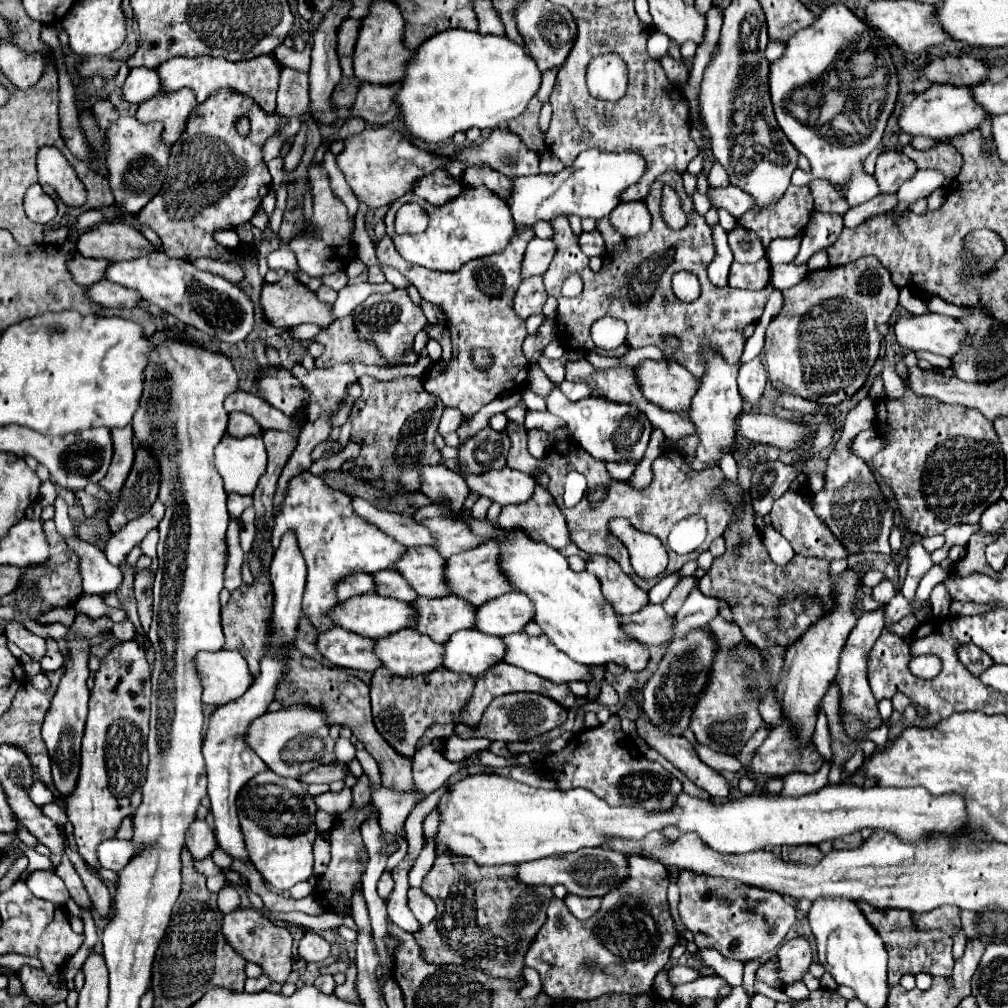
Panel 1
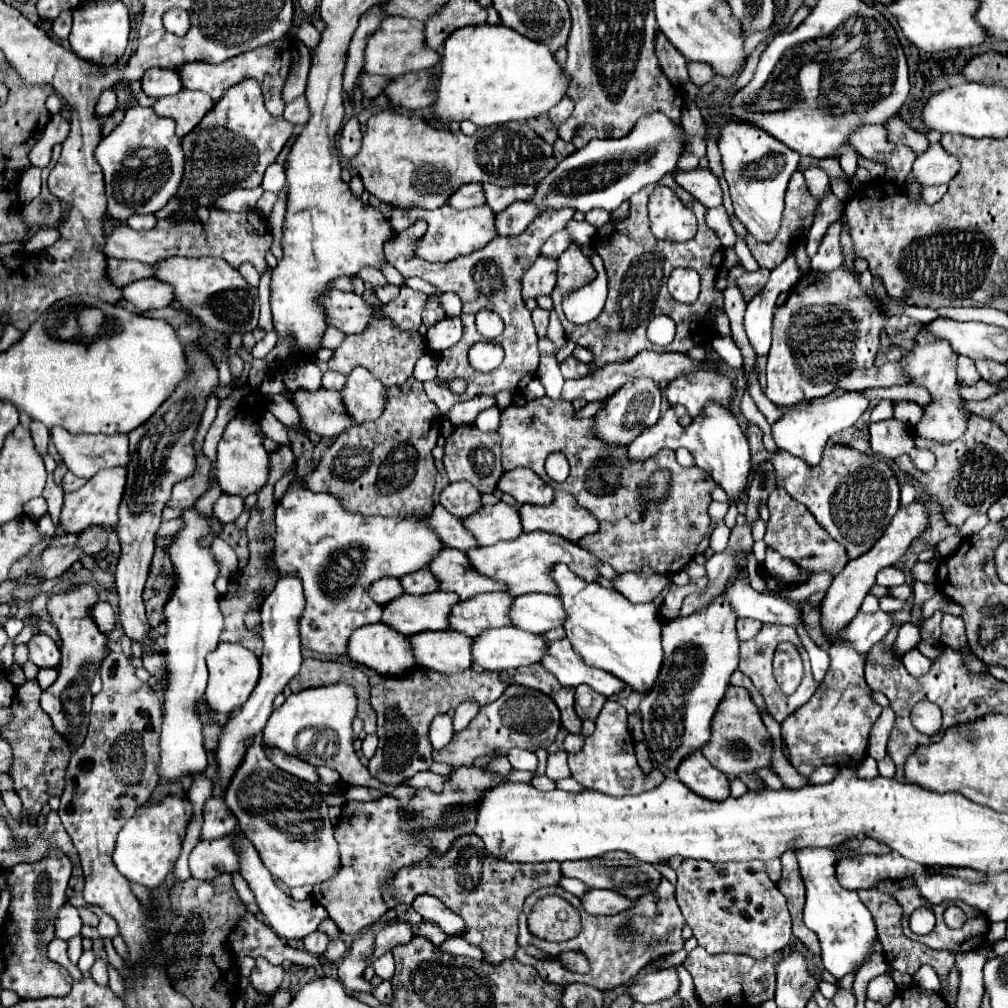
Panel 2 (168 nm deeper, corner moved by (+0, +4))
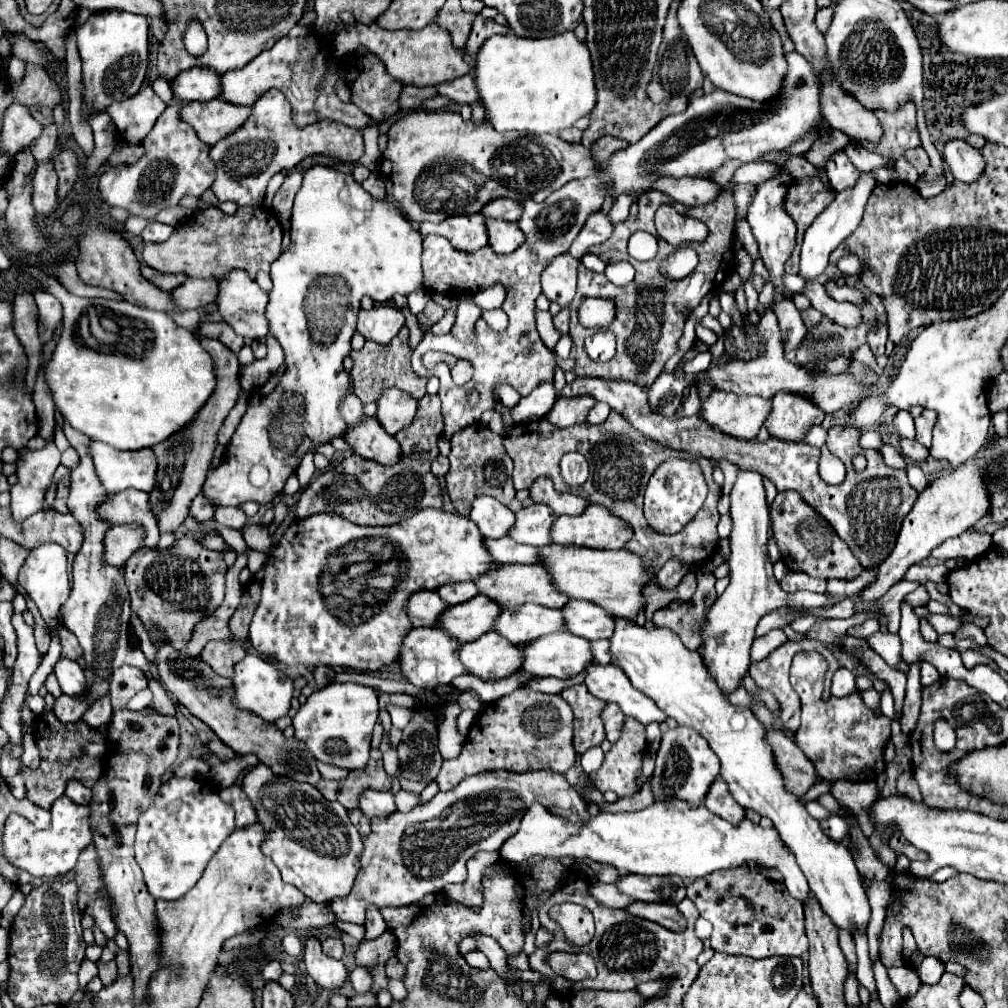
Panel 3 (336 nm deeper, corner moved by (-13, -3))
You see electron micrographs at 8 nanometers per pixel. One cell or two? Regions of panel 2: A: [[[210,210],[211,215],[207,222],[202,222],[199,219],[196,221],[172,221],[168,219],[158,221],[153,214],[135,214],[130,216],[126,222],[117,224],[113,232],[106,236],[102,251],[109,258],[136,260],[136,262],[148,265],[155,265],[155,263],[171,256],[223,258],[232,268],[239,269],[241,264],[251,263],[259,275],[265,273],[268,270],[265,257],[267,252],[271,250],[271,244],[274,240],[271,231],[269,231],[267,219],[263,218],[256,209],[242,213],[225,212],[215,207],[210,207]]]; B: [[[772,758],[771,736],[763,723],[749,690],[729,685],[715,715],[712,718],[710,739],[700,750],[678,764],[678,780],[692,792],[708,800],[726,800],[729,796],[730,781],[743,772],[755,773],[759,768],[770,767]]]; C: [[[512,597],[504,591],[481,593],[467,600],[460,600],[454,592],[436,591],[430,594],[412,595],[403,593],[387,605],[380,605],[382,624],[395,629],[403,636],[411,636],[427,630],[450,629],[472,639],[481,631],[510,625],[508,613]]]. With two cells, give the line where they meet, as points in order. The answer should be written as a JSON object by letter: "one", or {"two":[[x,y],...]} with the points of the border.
{"A":{"two":[[157,220],[152,228],[146,230],[134,229],[124,222]]},"B":{"two":[[699,750],[715,767],[731,778]]},"C":{"two":[[459,598],[450,608],[447,619],[448,628]]}}

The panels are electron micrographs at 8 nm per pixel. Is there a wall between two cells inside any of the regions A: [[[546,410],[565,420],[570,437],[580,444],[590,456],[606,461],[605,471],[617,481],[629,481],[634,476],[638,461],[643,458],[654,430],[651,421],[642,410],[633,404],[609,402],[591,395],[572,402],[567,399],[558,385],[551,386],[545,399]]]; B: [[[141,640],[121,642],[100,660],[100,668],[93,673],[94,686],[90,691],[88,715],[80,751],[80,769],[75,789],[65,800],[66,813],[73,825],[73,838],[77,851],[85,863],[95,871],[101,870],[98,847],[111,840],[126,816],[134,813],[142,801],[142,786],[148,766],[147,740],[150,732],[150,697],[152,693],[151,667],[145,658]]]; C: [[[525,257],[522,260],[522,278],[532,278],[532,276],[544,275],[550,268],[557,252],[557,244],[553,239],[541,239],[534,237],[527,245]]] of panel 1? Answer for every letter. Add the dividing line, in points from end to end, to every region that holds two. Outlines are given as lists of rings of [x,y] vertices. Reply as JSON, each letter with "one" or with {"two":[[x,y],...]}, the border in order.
{"A":{"two":[[606,461],[613,460],[619,462],[631,460],[636,462]]},"B":"one","C":"one"}

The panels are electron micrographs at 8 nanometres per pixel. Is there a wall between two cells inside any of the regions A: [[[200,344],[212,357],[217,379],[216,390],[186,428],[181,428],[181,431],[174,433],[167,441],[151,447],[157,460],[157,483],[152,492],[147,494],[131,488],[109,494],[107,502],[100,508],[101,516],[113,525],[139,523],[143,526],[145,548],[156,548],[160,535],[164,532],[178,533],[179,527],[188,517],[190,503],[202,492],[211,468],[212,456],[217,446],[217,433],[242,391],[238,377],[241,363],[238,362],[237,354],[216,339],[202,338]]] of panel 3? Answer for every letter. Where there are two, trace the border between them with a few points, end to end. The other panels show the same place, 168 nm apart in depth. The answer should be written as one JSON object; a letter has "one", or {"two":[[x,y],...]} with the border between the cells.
{"A":{"two":[[149,494],[148,505],[156,516],[161,533]]}}

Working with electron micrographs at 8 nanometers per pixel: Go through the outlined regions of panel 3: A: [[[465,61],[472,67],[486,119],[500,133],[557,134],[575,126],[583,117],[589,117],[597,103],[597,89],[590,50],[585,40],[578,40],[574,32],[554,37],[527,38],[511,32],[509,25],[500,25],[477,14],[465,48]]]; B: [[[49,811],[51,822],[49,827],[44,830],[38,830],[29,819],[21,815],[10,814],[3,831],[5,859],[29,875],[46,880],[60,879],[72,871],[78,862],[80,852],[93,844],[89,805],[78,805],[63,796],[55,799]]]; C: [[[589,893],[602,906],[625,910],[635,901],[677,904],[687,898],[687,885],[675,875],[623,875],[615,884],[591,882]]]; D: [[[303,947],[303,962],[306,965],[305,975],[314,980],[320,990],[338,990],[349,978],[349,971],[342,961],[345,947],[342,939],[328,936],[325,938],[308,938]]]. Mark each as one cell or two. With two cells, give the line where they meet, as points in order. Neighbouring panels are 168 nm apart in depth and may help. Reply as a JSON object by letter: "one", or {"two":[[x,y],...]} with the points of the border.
{"A":{"two":[[510,32],[490,36],[476,51],[472,66]]},"B":"one","C":{"two":[[615,884],[621,892],[629,894],[635,900]]},"D":{"two":[[320,939],[321,950],[325,954],[341,960]]}}

